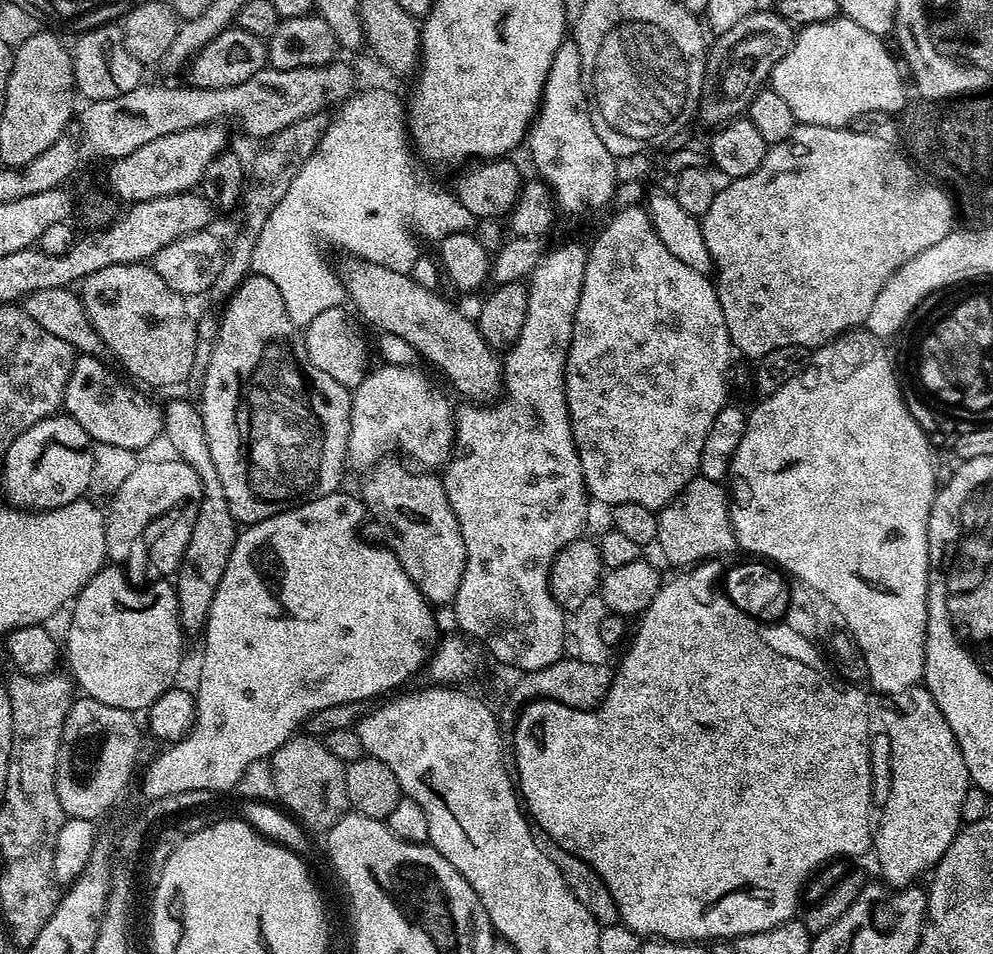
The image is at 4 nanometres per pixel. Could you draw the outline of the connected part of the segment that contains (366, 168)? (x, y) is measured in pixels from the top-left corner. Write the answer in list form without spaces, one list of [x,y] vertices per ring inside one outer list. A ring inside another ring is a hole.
[[[365,88],[344,101],[337,111],[341,112],[333,120],[331,118],[317,148],[294,176],[286,196],[271,211],[255,243],[251,271],[270,278],[270,282],[278,286],[278,294],[282,294],[282,302],[286,302],[286,314],[290,314],[297,326],[308,325],[324,310],[341,307],[346,300],[341,277],[328,265],[320,249],[320,236],[353,252],[350,253],[353,257],[392,271],[411,273],[418,255],[412,228],[417,228],[424,236],[439,238],[473,227],[474,217],[470,210],[466,210],[451,191],[442,192],[416,173],[417,161],[410,151],[406,127],[406,108],[399,98],[395,92]]]

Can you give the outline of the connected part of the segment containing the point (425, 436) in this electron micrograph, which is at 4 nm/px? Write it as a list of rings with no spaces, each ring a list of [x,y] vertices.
[[[384,364],[379,367],[373,367],[352,392],[348,464],[368,470],[387,453],[384,452],[387,448],[401,448],[409,461],[420,463],[417,465],[421,469],[436,470],[447,465],[456,442],[454,404],[416,366]]]

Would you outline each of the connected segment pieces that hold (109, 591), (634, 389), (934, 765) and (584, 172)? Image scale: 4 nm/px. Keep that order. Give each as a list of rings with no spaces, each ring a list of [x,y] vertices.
[[[105,566],[76,593],[71,605],[72,621],[68,624],[66,664],[68,660],[67,671],[83,695],[136,714],[139,708],[140,711],[149,708],[166,689],[177,683],[182,629],[176,588],[171,583],[168,585],[169,581],[164,578],[157,579],[157,584],[149,588],[132,588],[131,582],[124,577],[124,570],[120,566]]]
[[[643,207],[622,208],[615,214],[617,216],[597,234],[596,241],[588,248],[586,278],[582,278],[582,294],[578,298],[572,341],[566,358],[564,393],[572,419],[576,453],[582,462],[584,485],[588,487],[589,497],[595,503],[597,500],[605,506],[638,502],[638,506],[659,510],[665,508],[700,471],[702,446],[706,442],[706,434],[710,434],[710,422],[714,422],[718,410],[722,410],[730,400],[728,367],[732,364],[734,349],[722,306],[718,302],[715,283],[705,273],[678,262],[678,258],[674,258],[674,254],[670,254],[670,250],[662,246],[662,238],[658,238],[652,220]]]
[[[907,688],[881,700],[880,720],[888,735],[892,777],[888,780],[884,813],[879,813],[874,828],[874,853],[880,867],[879,879],[895,890],[919,881],[916,879],[923,872],[931,873],[942,854],[946,854],[962,827],[962,798],[966,798],[970,781],[954,730],[942,718],[942,710],[938,710],[938,702],[934,702],[927,688]]]
[[[564,39],[558,46],[558,54],[554,54],[554,62],[550,62],[540,106],[528,129],[526,148],[527,144],[532,164],[536,167],[535,175],[551,188],[561,213],[584,216],[587,212],[600,212],[607,204],[613,203],[618,183],[616,156],[606,150],[606,142],[598,138],[598,130],[594,130],[594,122],[588,113],[588,95],[582,82],[582,54],[578,54],[575,39]]]

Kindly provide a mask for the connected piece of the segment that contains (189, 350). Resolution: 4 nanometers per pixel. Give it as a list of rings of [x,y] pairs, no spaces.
[[[151,263],[106,266],[106,270],[85,276],[83,288],[84,309],[94,330],[98,330],[109,353],[120,359],[121,366],[129,372],[127,375],[133,381],[141,380],[156,388],[168,388],[171,384],[182,383],[191,374],[192,367],[196,364],[196,324],[188,313],[189,301],[180,293],[170,290],[170,286],[166,286]]]

